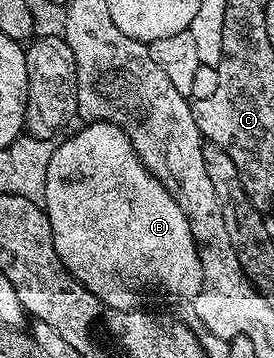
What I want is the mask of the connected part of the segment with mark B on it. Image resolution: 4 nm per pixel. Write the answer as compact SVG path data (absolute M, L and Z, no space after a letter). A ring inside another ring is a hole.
M96 121L84 126L70 139L62 138L57 143L51 165L47 165L43 206L51 221L55 253L59 253L74 279L111 309L136 311L144 308L148 299L188 304L203 289L203 265L183 209L175 205L175 197L146 169L121 127Z

